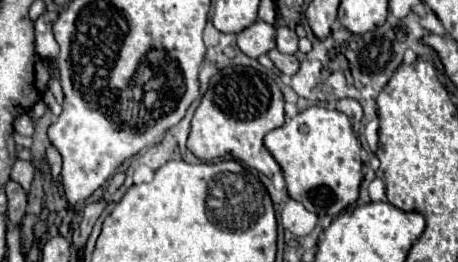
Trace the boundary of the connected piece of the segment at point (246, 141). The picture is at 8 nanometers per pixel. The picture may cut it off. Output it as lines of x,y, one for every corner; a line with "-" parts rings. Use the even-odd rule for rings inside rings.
243,65
227,67
211,79
201,105
193,115
187,147
199,159
237,159
249,169
257,169
263,175
273,177
281,167
263,145
263,137
271,129
283,125
283,105
283,93
269,75

